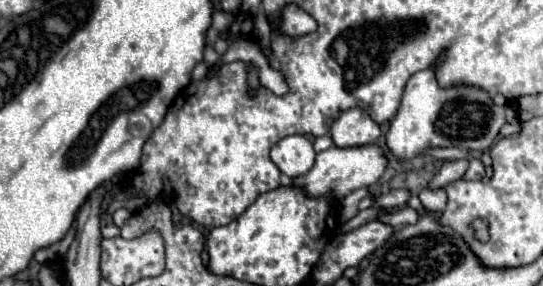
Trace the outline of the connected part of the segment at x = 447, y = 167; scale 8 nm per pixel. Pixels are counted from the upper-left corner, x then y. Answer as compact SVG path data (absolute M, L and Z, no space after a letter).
M467 158L445 162L445 164L443 164L443 168L441 168L441 170L435 174L435 178L431 180L429 188L443 188L443 186L447 186L449 182L459 180L459 178L465 174L467 166L469 166L469 160L467 160Z

